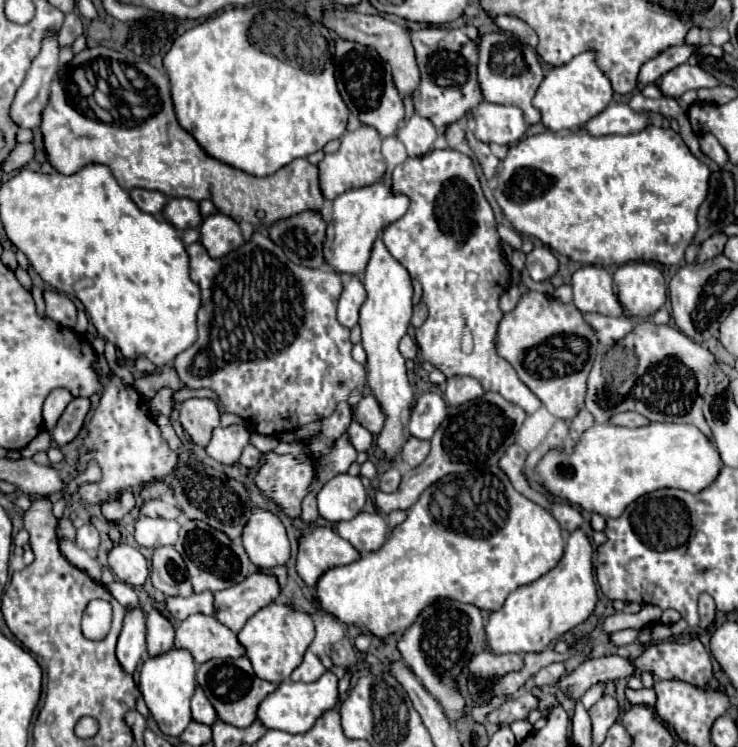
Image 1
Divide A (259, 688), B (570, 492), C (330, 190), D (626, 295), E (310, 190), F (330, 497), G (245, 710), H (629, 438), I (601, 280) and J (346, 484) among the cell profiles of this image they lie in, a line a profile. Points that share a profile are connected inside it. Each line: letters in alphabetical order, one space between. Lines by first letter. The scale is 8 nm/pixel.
A G
B H
C
D
E
F J
I

